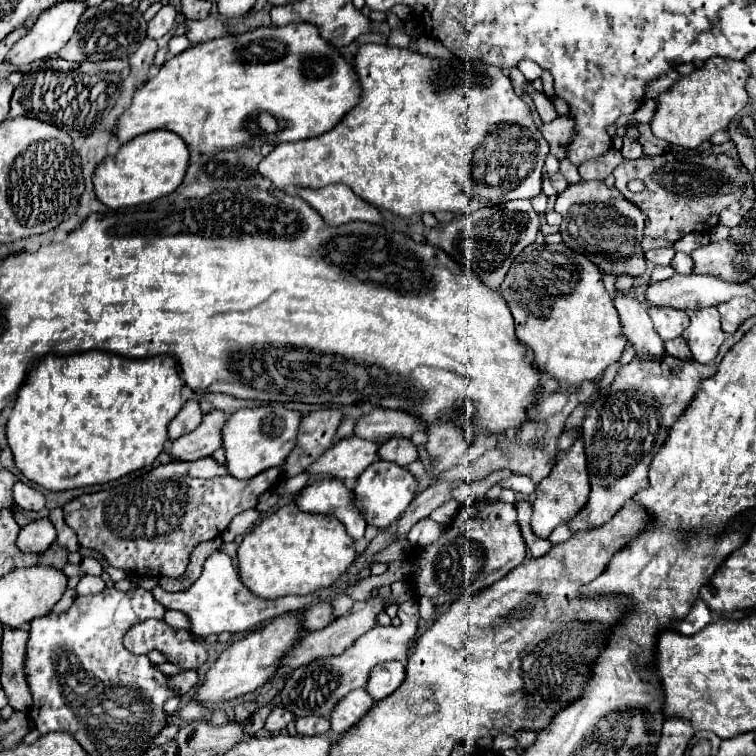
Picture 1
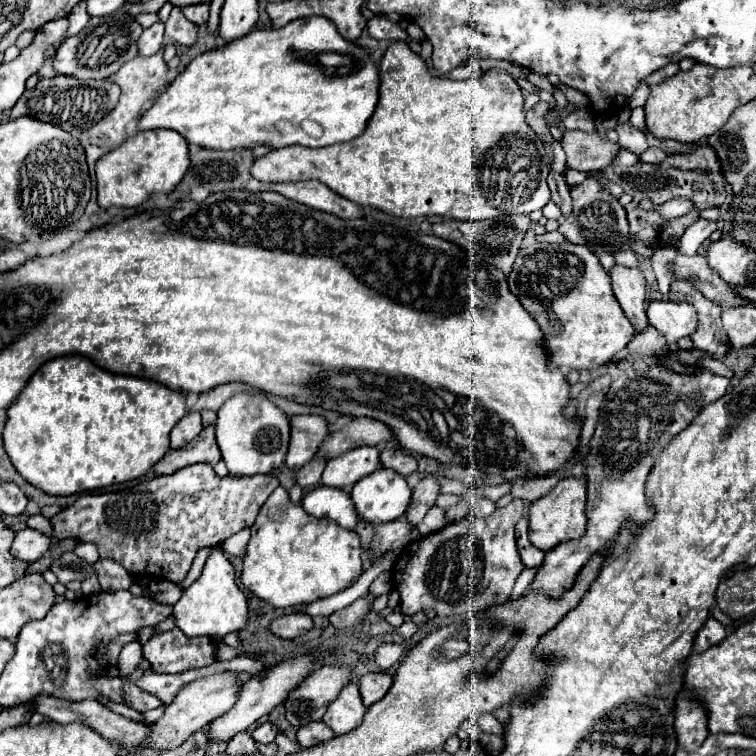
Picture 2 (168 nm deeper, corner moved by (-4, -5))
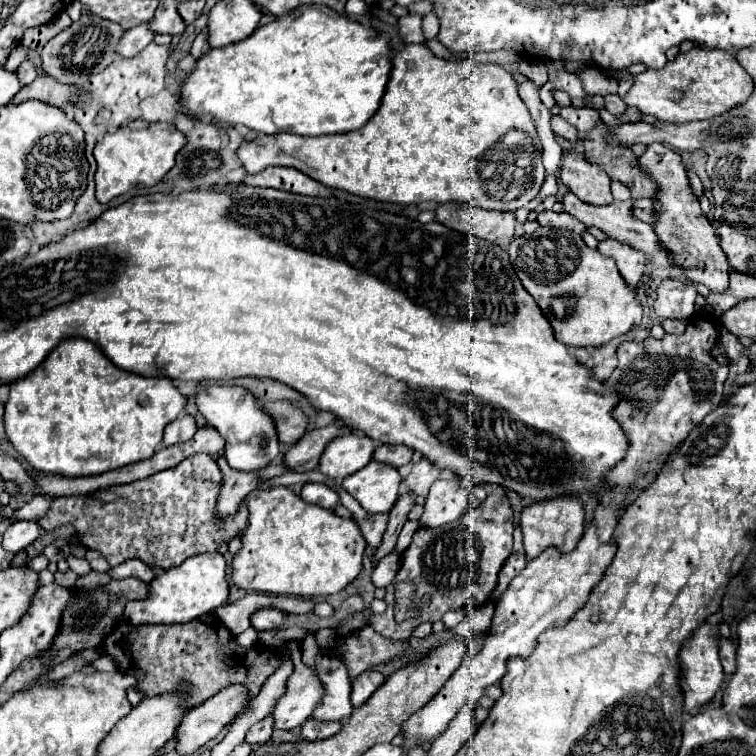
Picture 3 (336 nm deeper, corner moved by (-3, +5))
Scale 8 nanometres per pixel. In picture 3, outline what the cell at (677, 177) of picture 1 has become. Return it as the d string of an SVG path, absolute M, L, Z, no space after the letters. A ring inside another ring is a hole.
M601 122L585 136L585 158L591 164L601 166L611 180L623 182L631 190L633 202L641 198L655 200L659 192L657 182L639 168L639 160L629 148L613 148L603 144Z

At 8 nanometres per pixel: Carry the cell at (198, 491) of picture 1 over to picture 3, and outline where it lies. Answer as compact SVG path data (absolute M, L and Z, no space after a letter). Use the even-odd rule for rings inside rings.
M207 454L185 458L179 466L161 470L145 480L111 486L85 496L53 498L49 512L39 520L43 530L73 524L81 542L97 550L109 566L129 558L141 558L149 566L169 570L189 556L215 552L221 542L239 536L247 526L247 502L243 500L235 514L217 518L217 498L223 488L223 474L217 462Z

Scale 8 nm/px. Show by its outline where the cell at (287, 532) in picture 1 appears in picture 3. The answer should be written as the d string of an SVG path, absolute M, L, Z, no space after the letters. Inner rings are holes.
M287 486L253 490L247 506L249 526L241 534L243 548L233 558L235 586L275 596L313 598L343 590L361 572L365 542L353 520L303 502Z

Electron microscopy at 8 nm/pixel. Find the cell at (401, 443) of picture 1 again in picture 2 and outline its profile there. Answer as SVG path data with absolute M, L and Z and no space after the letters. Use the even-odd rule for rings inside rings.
M386 448L386 450L382 450L380 452L380 462L382 462L384 468L396 470L402 476L412 474L418 468L418 460L412 454L404 452L402 448Z

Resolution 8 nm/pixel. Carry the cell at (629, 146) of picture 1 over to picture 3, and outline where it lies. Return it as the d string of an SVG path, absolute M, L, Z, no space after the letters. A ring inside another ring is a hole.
M607 94L605 96L605 110L611 112L613 116L621 118L625 114L625 110L627 110L627 104L617 94Z

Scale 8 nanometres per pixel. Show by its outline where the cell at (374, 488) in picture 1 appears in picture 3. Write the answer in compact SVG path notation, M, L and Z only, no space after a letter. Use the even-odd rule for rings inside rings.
M371 460L363 470L347 476L343 488L367 510L389 512L399 496L401 474L397 468Z

